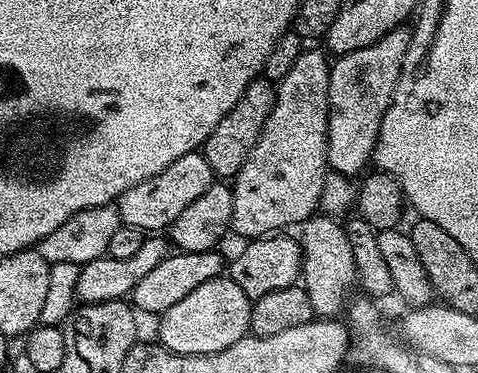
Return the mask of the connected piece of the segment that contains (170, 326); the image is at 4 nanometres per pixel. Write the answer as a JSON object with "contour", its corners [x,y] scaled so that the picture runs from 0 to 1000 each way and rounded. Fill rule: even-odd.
{"contour":[[[464,737],[439,756],[423,756],[423,767],[339,839],[331,912],[345,933],[383,954],[437,954],[456,938],[473,938],[473,928],[490,928],[490,917],[521,898],[525,839],[527,807],[506,788],[498,756]]]}

